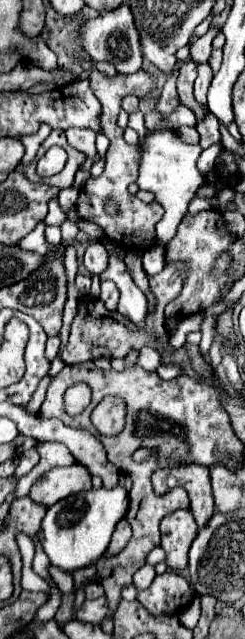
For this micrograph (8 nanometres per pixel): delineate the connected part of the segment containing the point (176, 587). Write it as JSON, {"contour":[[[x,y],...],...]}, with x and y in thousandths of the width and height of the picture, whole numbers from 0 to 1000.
{"contour":[[[673,894],[665,900],[641,900],[608,922],[567,925],[559,941],[616,959],[739,959],[771,941],[788,937],[788,922],[714,894]]]}

